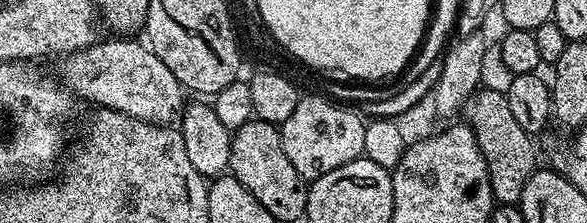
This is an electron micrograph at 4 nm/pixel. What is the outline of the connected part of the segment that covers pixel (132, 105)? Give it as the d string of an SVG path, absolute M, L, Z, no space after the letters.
M132 37L112 38L116 39L105 38L67 56L63 78L68 90L77 100L86 99L100 109L120 111L147 123L175 124L186 107L185 88L162 65L151 47L135 43Z

